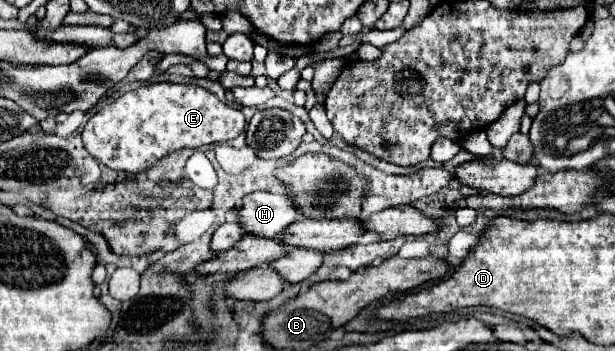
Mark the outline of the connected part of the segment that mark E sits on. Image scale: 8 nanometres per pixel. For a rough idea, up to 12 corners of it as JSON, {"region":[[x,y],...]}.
{"region":[[195,84],[139,86],[81,134],[113,170],[237,138],[241,110]]}

